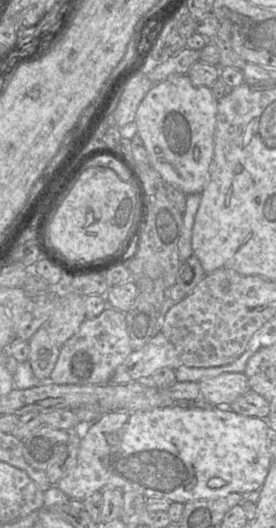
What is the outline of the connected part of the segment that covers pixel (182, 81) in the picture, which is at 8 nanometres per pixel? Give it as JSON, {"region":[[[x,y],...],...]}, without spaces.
{"region":[[[186,74],[172,75],[155,82],[137,108],[131,129],[141,137],[148,152],[149,164],[160,174],[166,185],[174,185],[186,195],[201,194],[208,183],[214,155],[217,104],[210,87],[194,85]]]}

